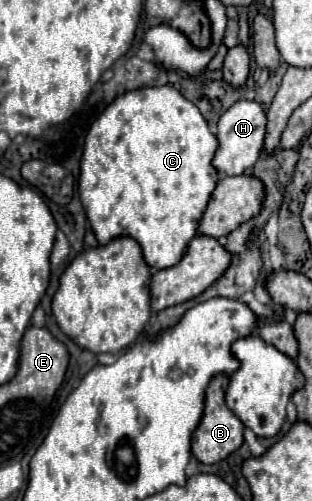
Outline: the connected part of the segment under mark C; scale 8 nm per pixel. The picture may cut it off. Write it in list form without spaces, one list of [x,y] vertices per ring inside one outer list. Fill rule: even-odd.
[[[147,87],[117,97],[93,121],[87,133],[79,175],[81,203],[99,245],[107,245],[115,237],[131,237],[143,247],[145,261],[151,269],[177,265],[197,235],[199,221],[217,185],[217,171],[213,167],[217,147],[219,141],[209,131],[199,109],[175,87]]]

